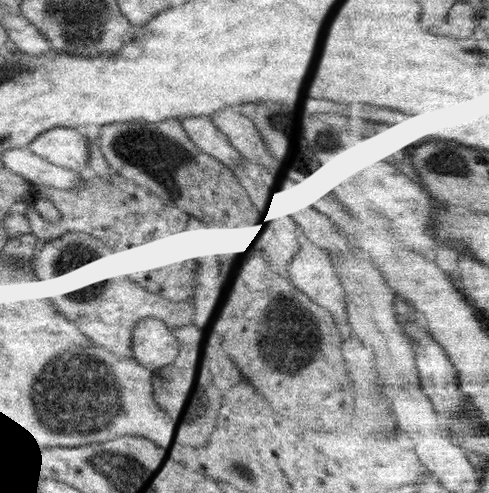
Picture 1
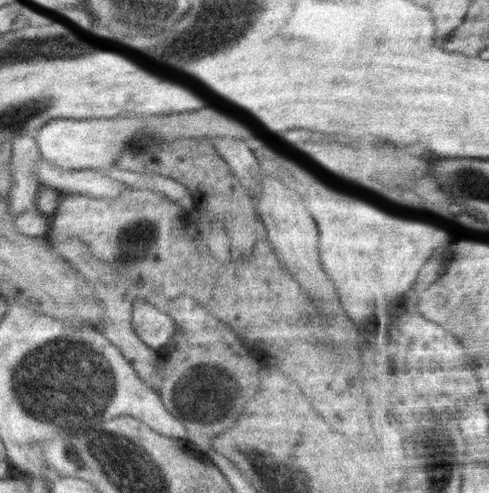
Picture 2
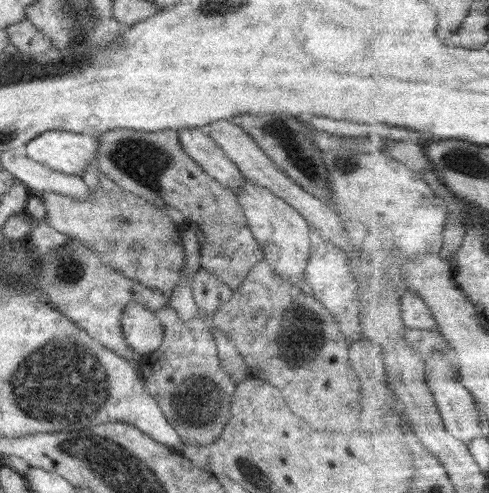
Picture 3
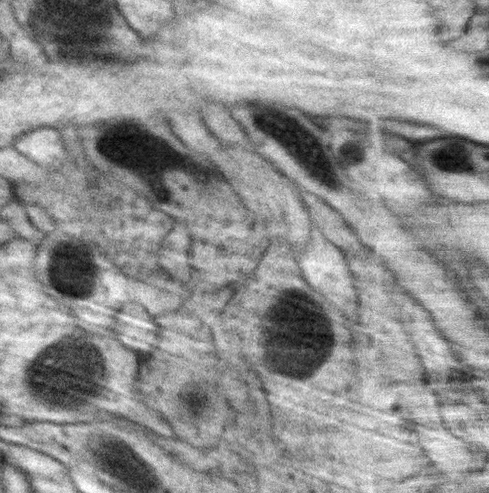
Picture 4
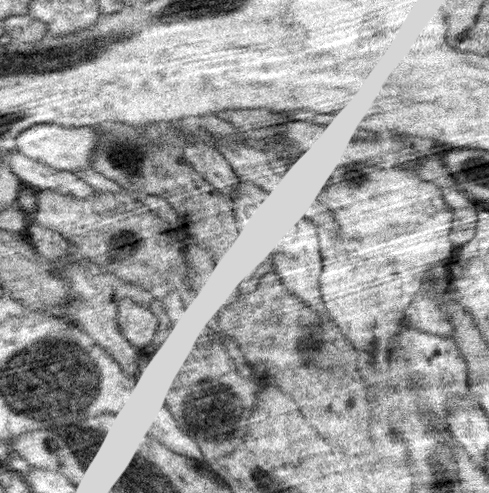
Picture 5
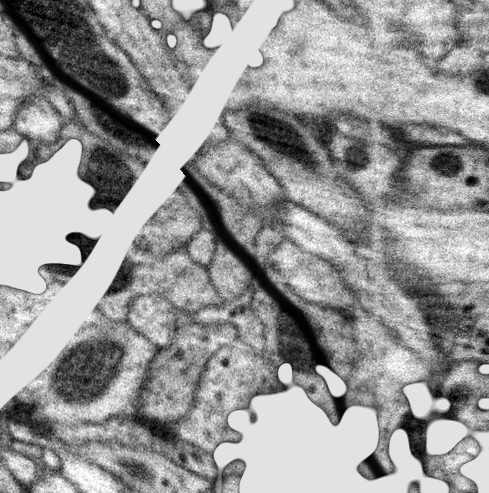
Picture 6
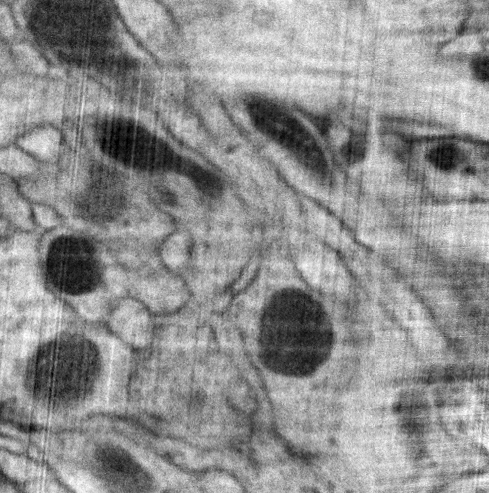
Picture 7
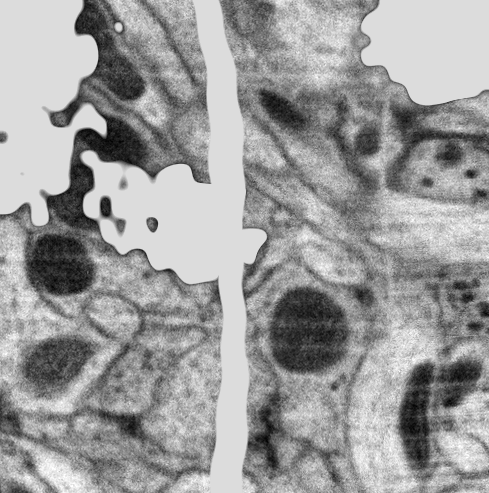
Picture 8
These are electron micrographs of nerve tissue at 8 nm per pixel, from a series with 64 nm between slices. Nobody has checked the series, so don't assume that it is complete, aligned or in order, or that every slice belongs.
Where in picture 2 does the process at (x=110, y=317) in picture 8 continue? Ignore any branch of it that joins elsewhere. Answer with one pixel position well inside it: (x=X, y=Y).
(x=154, y=327)

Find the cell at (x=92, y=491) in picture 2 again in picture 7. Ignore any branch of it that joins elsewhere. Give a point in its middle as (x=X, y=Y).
(x=17, y=468)

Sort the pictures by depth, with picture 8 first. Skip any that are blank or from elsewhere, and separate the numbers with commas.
8, 6, 7, 4, 1, 3, 5, 2

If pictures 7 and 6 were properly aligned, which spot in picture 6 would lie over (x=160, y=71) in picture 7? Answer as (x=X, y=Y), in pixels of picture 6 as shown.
(x=134, y=69)

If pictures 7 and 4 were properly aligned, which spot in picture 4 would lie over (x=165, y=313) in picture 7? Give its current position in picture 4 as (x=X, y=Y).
(x=164, y=315)

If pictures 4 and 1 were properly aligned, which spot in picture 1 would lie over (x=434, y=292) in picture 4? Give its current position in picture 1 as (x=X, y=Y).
(x=428, y=293)

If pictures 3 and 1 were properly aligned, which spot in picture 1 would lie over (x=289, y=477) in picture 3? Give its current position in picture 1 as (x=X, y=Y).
(x=281, y=479)

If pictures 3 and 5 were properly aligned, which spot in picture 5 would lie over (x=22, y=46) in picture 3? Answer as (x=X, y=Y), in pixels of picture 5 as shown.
(x=11, y=39)

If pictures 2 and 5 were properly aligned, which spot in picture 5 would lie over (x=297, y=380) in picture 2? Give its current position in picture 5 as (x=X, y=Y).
(x=298, y=404)

